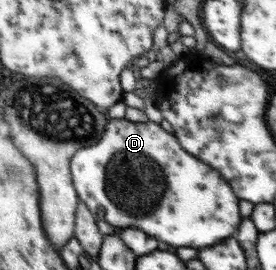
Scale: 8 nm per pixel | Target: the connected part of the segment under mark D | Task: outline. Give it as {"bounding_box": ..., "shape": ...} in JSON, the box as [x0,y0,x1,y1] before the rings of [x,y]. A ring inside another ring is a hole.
{"bounding_box":[69,118,240,247],"shape":[[[125,118],[108,119],[98,142],[72,154],[69,172],[79,201],[96,220],[102,219],[114,229],[140,227],[140,231],[148,231],[148,235],[172,247],[210,247],[230,237],[240,223],[238,199],[227,180],[215,168],[184,151],[173,134],[148,120],[133,123]]]}

